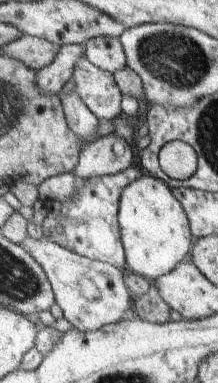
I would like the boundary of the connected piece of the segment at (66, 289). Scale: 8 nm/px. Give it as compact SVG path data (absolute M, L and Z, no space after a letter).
M43 236L39 239L28 237L21 246L27 249L27 252L41 264L43 270L46 270L54 287L56 302L63 309L67 320L73 322L73 326L81 332L95 332L109 324L115 324L123 321L127 310L133 306L132 292L126 283L126 271L107 262L91 260L89 257L81 256L72 250L69 250L57 242Z

